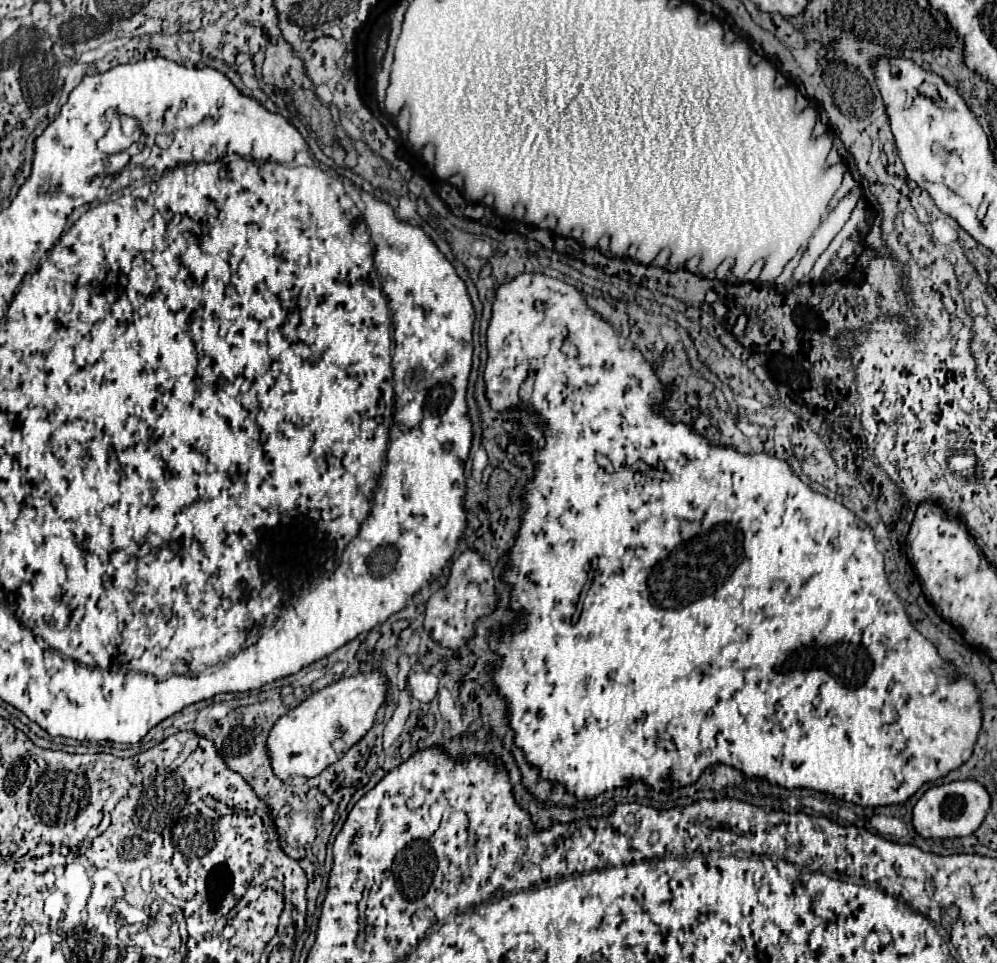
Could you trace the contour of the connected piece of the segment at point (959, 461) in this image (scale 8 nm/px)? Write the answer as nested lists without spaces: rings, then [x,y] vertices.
[[[953,454],[949,458],[949,466],[963,478],[971,478],[973,476],[973,466],[975,466],[975,458],[973,456],[959,456]]]

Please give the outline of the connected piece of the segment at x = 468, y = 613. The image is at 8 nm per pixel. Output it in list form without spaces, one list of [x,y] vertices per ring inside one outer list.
[[[463,552],[453,564],[447,578],[447,584],[439,588],[427,602],[425,614],[425,630],[439,644],[457,650],[473,636],[473,624],[483,614],[489,614],[495,608],[495,578],[487,560],[483,560],[477,552]]]

